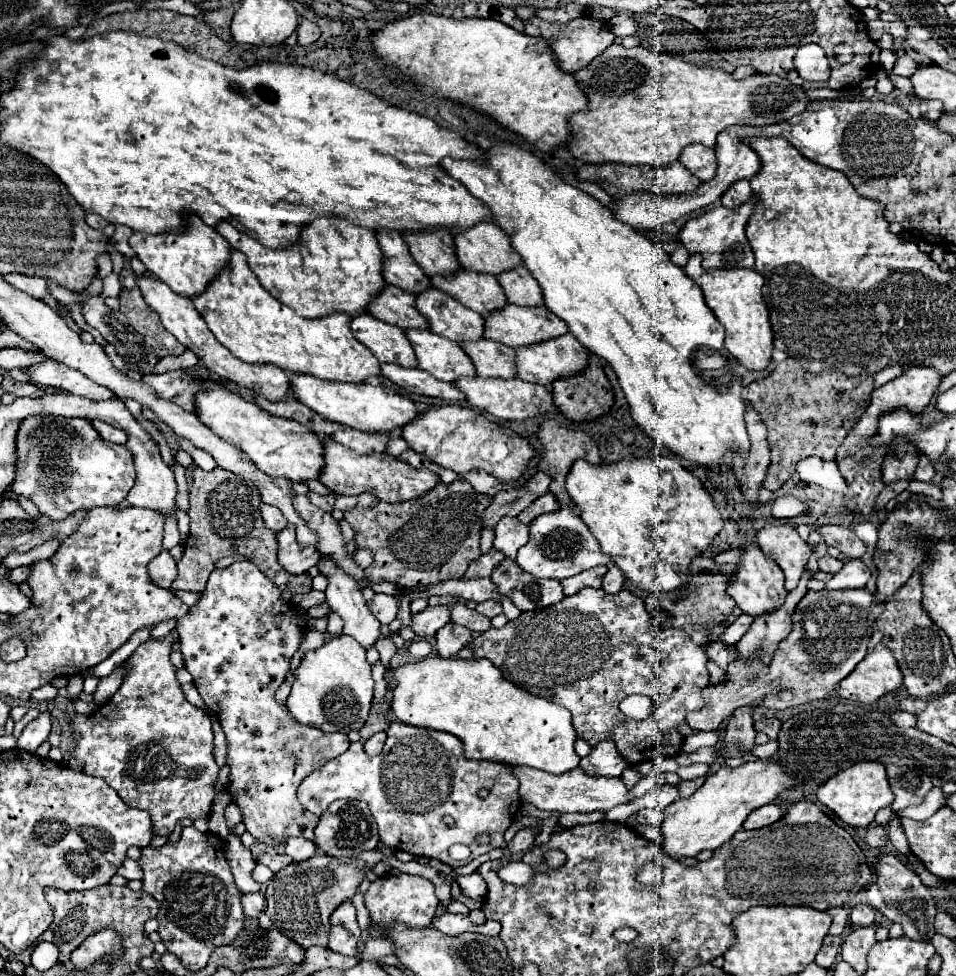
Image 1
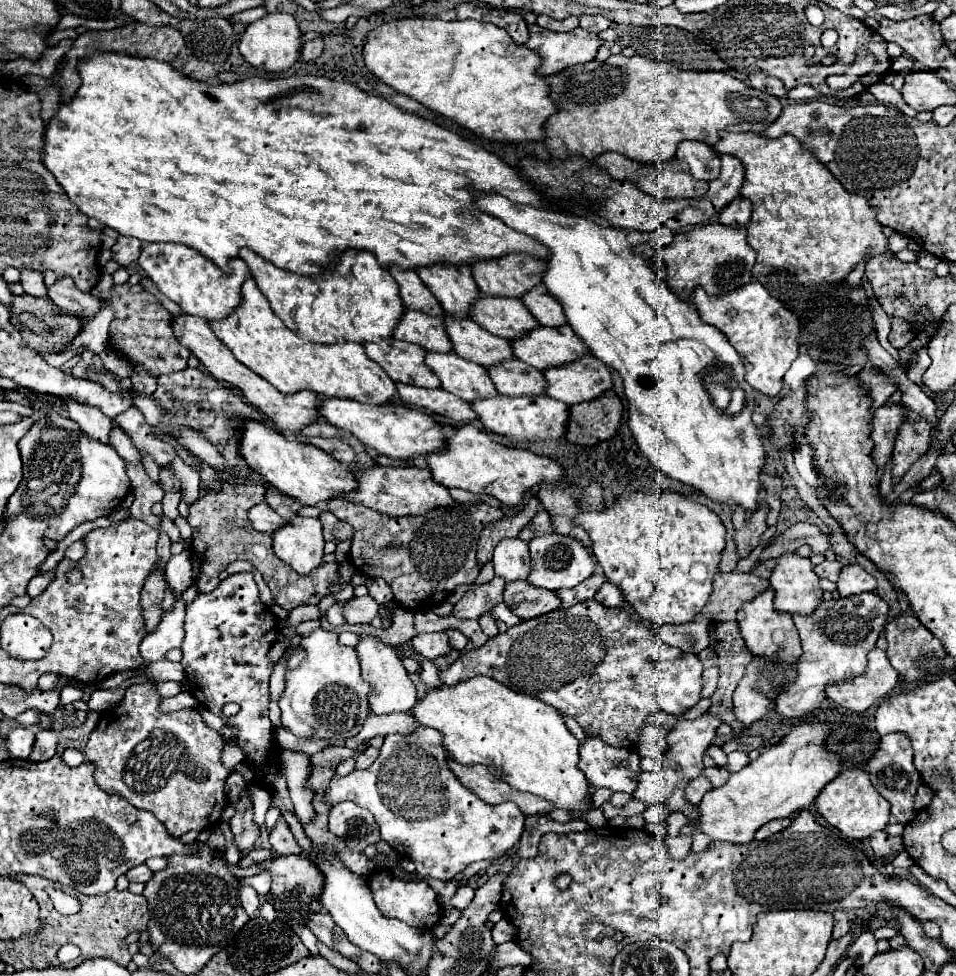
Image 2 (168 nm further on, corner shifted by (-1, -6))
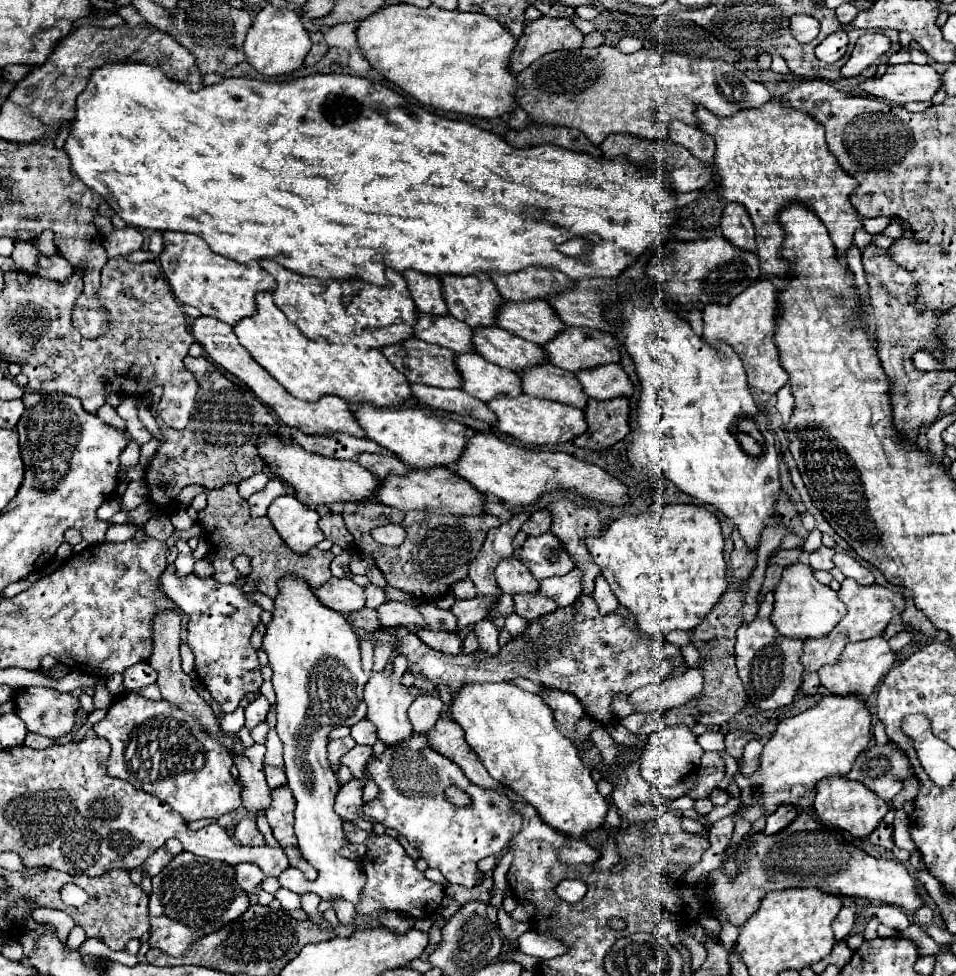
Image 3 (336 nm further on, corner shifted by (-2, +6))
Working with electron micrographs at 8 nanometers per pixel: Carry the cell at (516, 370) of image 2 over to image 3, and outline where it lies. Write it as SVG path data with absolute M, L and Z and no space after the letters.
M546 362L542 366L534 366L518 374L522 378L522 390L528 396L556 400L562 404L576 406L580 410L584 410L584 404L588 404L588 396L584 394L574 372L566 372Z

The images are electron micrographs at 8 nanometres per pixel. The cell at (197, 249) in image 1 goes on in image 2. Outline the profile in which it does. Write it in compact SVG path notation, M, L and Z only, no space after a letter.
M147 244L141 250L139 266L167 298L181 306L183 312L205 318L207 322L225 318L239 304L241 284L251 276L241 258L231 258L229 270L221 270L213 260L207 260L197 250L183 244Z

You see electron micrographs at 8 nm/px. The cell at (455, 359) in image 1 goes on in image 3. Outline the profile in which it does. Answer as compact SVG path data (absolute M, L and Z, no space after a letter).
M458 354L456 366L464 378L462 390L482 402L522 394L522 380L516 372L490 364L480 354Z

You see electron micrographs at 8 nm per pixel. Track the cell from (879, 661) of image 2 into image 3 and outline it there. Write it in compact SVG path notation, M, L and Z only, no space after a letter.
M870 638L864 642L854 642L854 644L846 644L844 648L844 656L840 656L840 664L836 666L822 666L818 670L820 674L820 682L822 686L830 692L830 694L856 694L864 700L868 700L868 696L874 692L874 688L878 686L878 682L890 672L890 668L894 666L894 652L890 650L888 642L884 638Z

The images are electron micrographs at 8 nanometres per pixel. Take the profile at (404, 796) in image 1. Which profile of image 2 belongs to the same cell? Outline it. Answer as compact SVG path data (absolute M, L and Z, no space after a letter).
M417 726L409 734L387 734L379 758L367 770L353 770L347 776L335 774L327 792L323 794L323 802L331 808L343 800L351 800L367 808L379 824L381 838L399 856L413 860L419 874L437 880L453 880L469 864L479 860L495 860L505 850L513 848L521 838L525 816L511 802L489 806L475 796L475 792L465 788L449 768L449 756L443 748L441 736L443 734L439 730L431 730L427 726Z

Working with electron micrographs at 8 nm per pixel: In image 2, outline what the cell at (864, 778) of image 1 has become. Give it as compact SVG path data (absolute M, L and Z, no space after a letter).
M845 768L835 780L831 780L815 800L817 812L835 828L839 828L849 838L869 838L873 832L883 830L889 824L889 804L871 788L867 770L863 768Z

